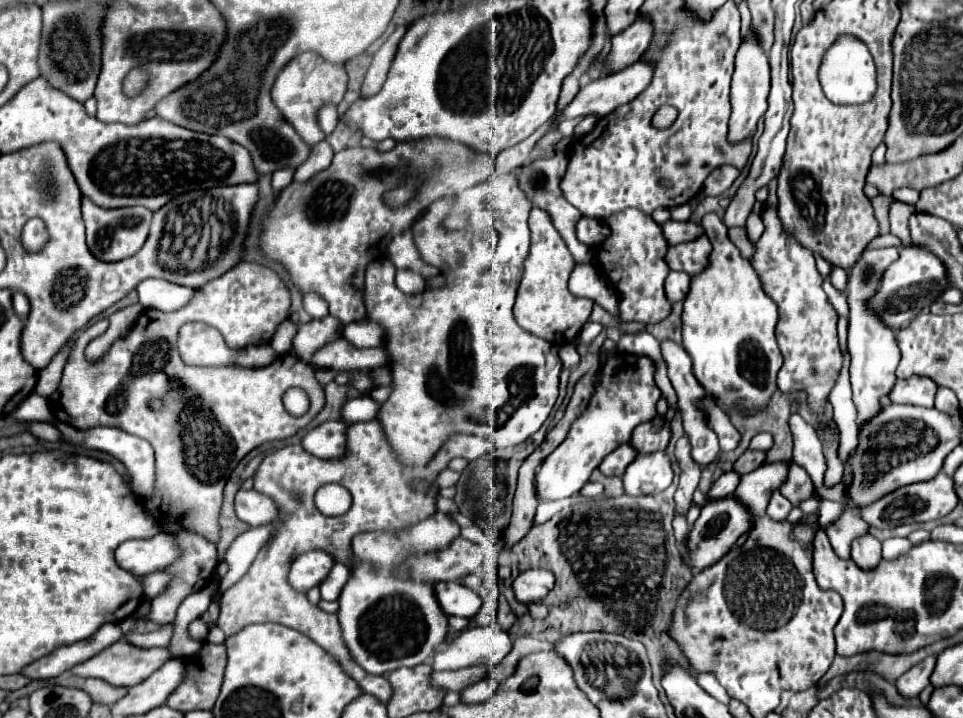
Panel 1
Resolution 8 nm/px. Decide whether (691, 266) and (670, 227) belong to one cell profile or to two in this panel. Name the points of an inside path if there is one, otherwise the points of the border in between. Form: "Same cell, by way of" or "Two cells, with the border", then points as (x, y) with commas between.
Two cells, with the border (669, 245), (677, 246), (678, 244), (683, 244), (686, 242), (697, 240), (700, 236), (705, 235)

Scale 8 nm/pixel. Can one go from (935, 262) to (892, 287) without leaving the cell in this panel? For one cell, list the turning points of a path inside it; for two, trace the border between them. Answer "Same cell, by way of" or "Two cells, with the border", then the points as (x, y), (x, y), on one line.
Same cell, by way of (917, 264)

